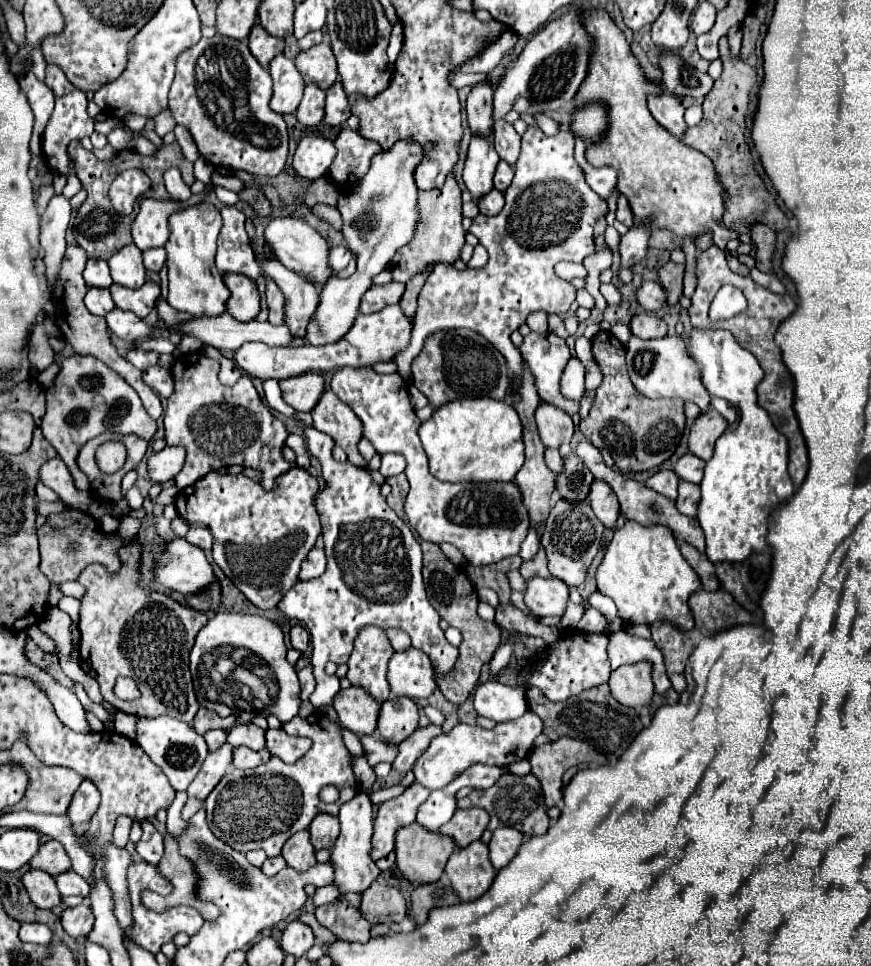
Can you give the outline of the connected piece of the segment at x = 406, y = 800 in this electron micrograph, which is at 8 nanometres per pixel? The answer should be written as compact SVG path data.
M414 783L402 795L380 805L378 815L374 819L374 835L372 835L372 849L370 849L370 857L374 861L386 857L394 849L396 829L416 821L416 811L428 795L430 795L428 789Z

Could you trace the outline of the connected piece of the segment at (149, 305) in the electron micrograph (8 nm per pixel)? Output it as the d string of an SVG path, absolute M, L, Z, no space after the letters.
M146 281L140 289L128 289L122 285L112 285L112 299L118 309L132 311L138 317L146 317L154 309L154 301L160 297L160 285Z

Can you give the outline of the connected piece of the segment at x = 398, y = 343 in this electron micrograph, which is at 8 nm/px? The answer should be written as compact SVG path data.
M390 305L372 315L358 315L352 329L336 343L330 343L324 347L314 347L314 345L268 347L264 343L244 343L236 351L234 361L248 375L260 381L266 381L266 379L282 381L286 377L292 377L294 373L306 373L306 371L328 373L332 369L342 369L342 367L360 369L360 367L374 367L376 363L390 363L398 357L398 353L402 353L410 345L410 335L412 335L410 319L402 315L400 305Z

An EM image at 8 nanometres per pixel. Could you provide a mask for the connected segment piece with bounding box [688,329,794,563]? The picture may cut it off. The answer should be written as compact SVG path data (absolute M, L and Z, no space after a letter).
M694 329L688 349L702 367L702 383L710 395L728 399L740 415L738 425L718 439L714 455L704 467L704 479L700 483L702 499L698 505L698 521L706 535L708 559L712 563L736 563L744 561L750 553L768 549L768 517L794 495L794 485L786 469L788 441L758 405L756 387L764 375L758 359L740 347L730 331Z

